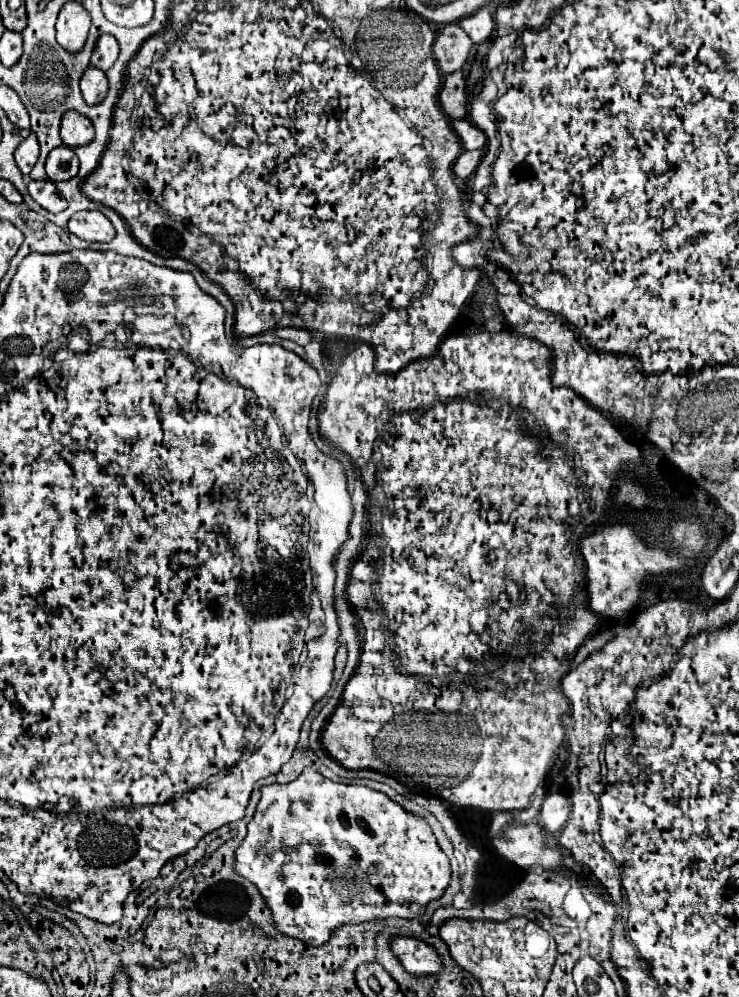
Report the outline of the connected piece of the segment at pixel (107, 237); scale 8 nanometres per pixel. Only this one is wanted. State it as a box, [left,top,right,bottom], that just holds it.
[67,212,115,242]

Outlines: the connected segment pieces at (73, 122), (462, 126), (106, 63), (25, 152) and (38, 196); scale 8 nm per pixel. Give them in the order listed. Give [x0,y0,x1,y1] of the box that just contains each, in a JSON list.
[[61,110,95,148],[451,118,487,150],[91,34,119,70],[15,134,39,176],[29,178,67,214]]

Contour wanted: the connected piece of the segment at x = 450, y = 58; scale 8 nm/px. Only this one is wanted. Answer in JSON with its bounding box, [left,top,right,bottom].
[433,24,473,74]

